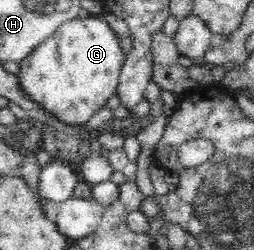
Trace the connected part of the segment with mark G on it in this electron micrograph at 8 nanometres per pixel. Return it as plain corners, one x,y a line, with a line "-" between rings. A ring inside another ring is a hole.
99,16
75,18
59,26
20,62
20,88
63,124
87,124
115,95
126,54
116,32

